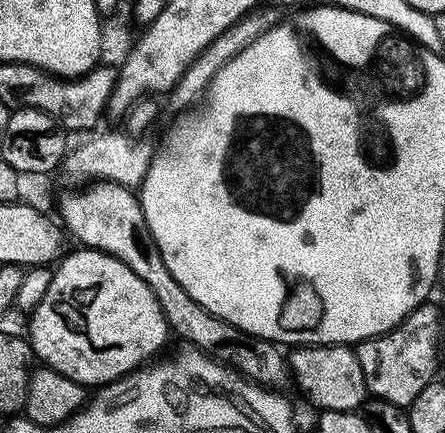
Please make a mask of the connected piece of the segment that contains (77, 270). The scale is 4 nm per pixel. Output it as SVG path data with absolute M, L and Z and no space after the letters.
M76 250L80 251L65 254L55 264L56 272L44 291L44 300L32 311L30 342L33 356L43 366L54 368L85 389L99 389L147 364L151 360L148 358L167 341L170 328L150 285L146 285L146 281L135 275L121 259L104 251Z

